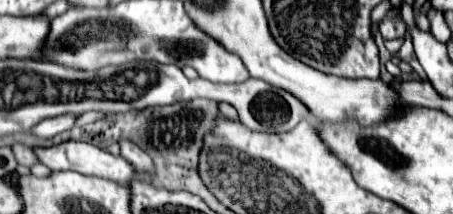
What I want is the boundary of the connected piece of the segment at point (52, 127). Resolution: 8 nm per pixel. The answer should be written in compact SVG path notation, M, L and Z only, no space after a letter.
M60 115L60 117L52 117L52 119L44 119L40 121L36 127L32 127L28 133L30 135L36 135L36 137L42 137L42 139L52 139L54 135L66 131L66 129L72 129L74 125L74 115Z

